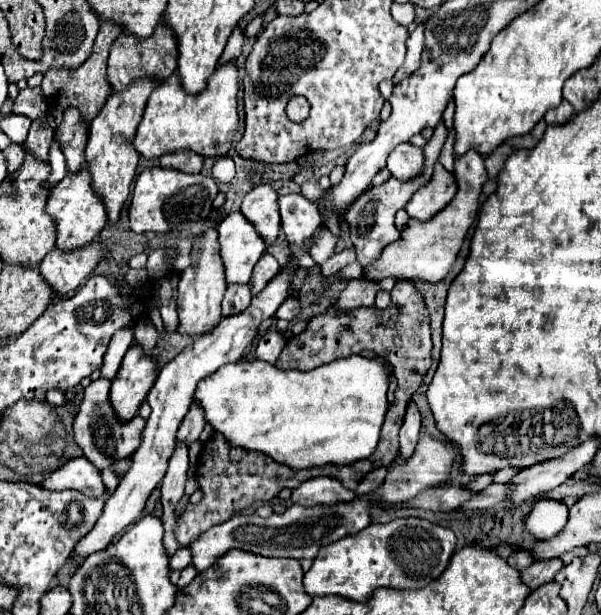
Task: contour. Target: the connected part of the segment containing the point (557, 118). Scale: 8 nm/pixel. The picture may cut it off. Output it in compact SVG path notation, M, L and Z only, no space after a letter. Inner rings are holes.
M561 100L561 104L559 104L557 108L551 108L551 110L545 114L545 120L547 120L547 124L563 124L563 122L567 122L573 114L575 114L573 106L571 106L567 100Z

